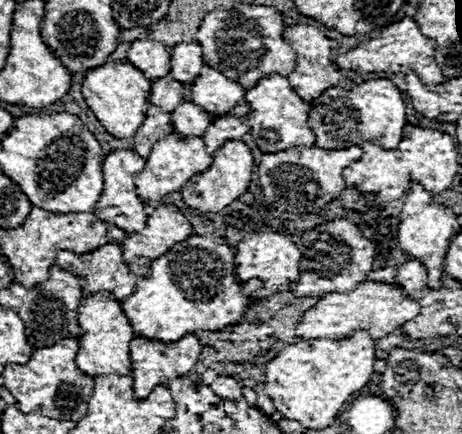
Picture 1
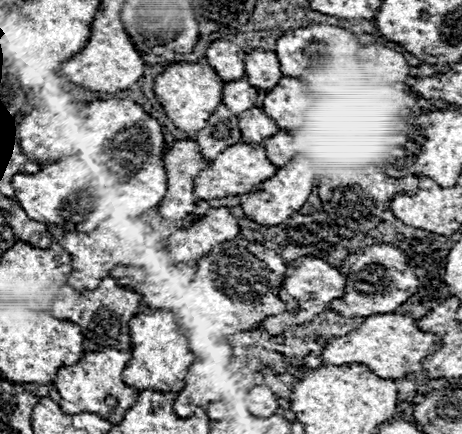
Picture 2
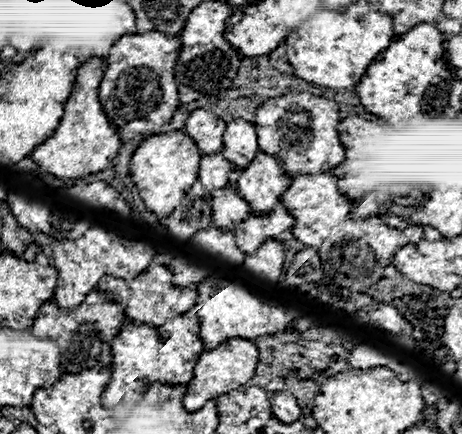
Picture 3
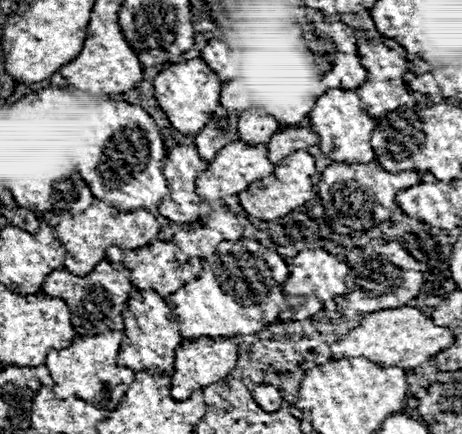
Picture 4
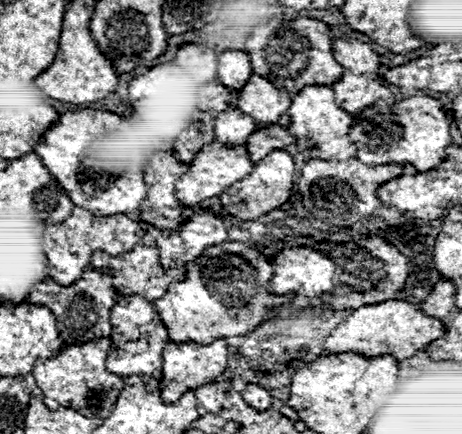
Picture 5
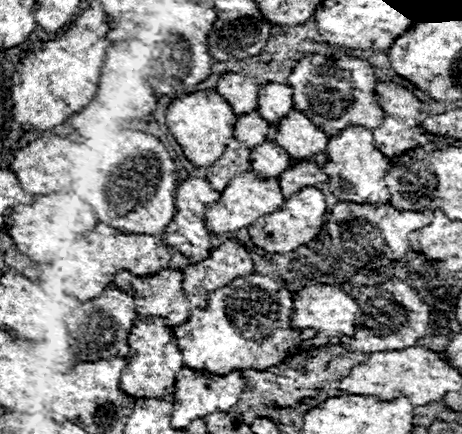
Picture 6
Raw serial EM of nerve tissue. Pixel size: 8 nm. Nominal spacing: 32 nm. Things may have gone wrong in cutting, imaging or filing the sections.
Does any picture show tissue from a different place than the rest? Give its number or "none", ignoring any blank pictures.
none

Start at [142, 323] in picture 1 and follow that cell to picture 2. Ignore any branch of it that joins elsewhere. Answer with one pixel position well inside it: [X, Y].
[234, 289]

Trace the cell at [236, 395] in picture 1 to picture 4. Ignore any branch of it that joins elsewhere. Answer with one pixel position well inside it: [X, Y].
[268, 397]

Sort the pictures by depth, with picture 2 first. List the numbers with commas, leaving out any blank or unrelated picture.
2, 3, 4, 5, 6, 1

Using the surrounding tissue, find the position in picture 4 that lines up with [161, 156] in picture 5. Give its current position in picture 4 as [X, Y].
[183, 151]

